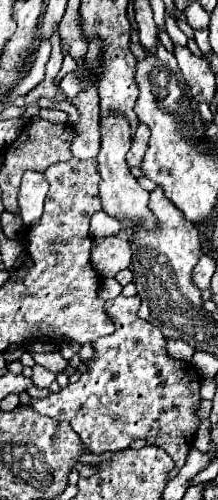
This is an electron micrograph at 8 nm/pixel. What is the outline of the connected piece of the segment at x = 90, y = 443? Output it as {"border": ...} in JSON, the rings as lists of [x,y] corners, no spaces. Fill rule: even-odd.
{"border":[[[118,295],[116,299],[106,301],[104,309],[112,317],[116,331],[92,343],[94,359],[84,361],[88,371],[60,393],[34,399],[30,405],[40,415],[48,415],[56,421],[68,421],[80,435],[84,449],[94,455],[122,451],[136,439],[148,439],[172,457],[174,469],[168,473],[170,481],[184,467],[192,437],[200,423],[194,409],[200,405],[202,381],[192,365],[176,361],[166,353],[166,337],[162,331],[138,317],[138,295]]]}

